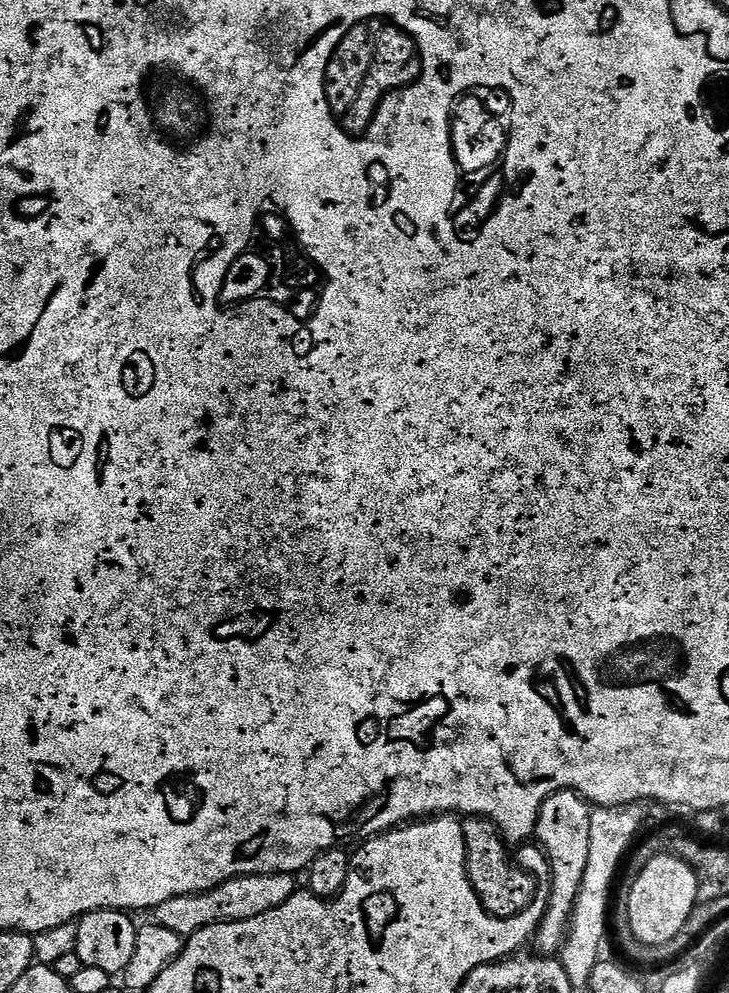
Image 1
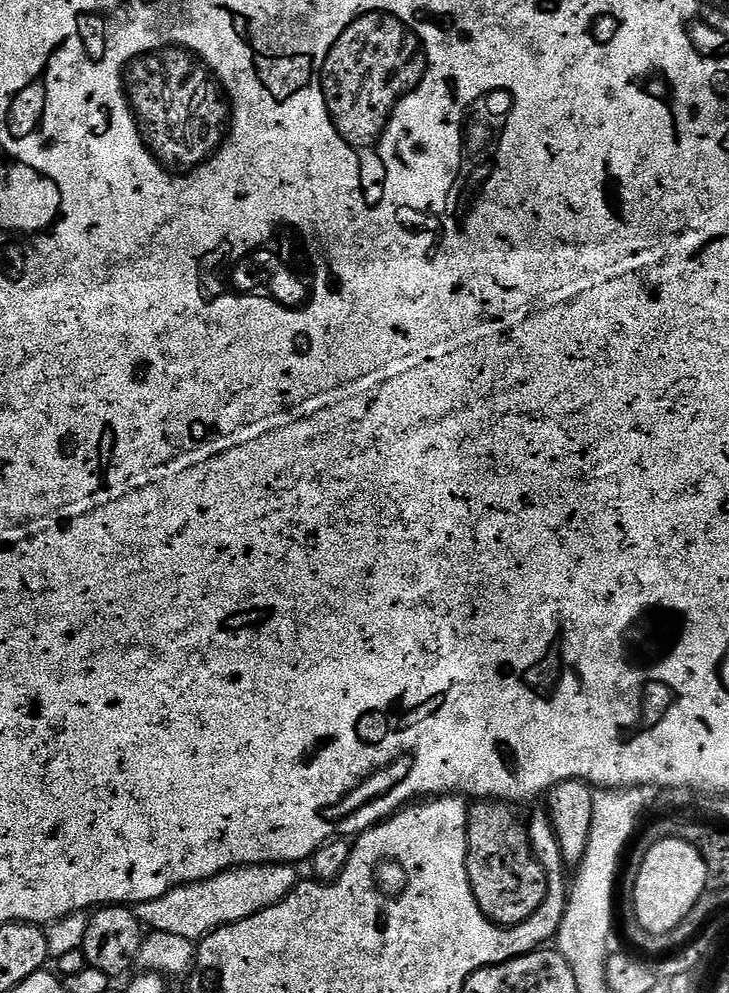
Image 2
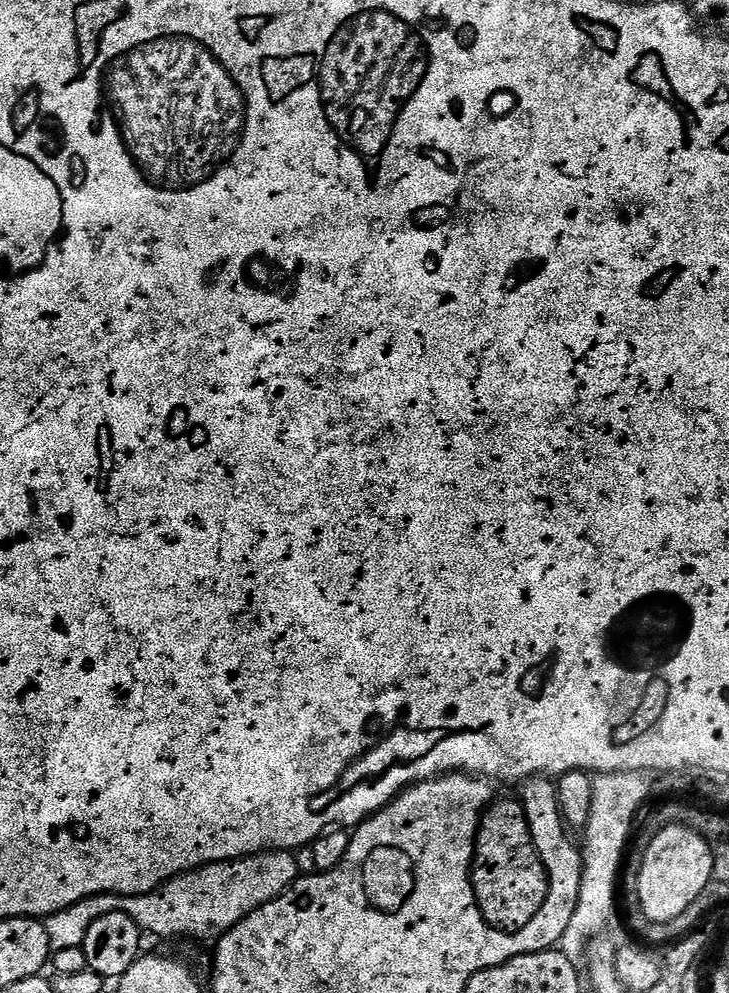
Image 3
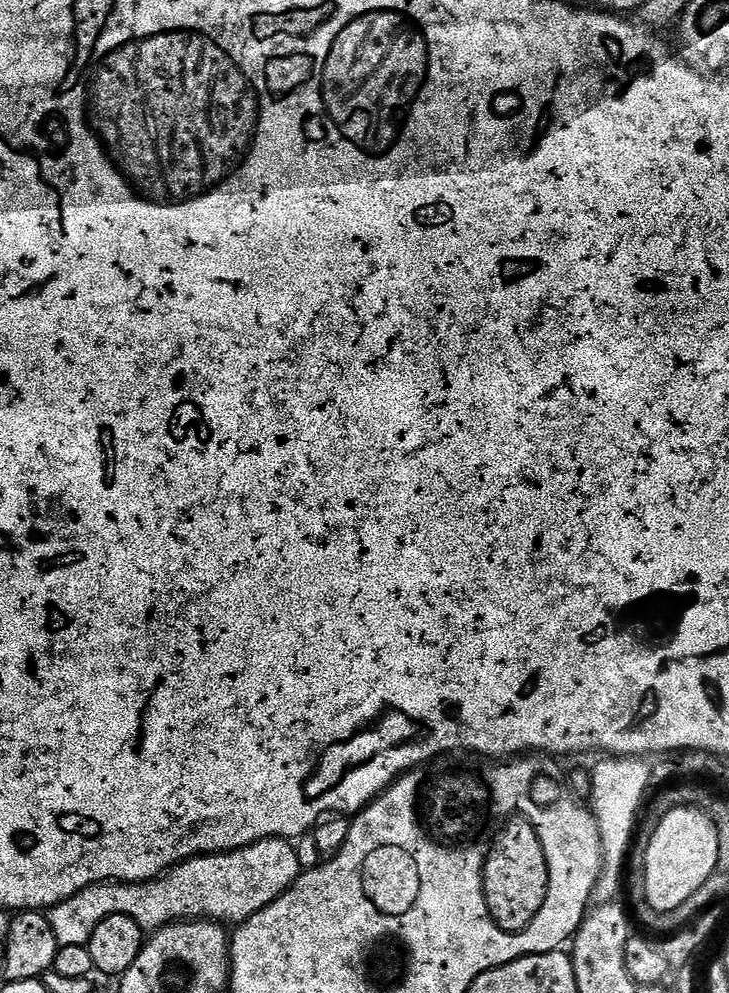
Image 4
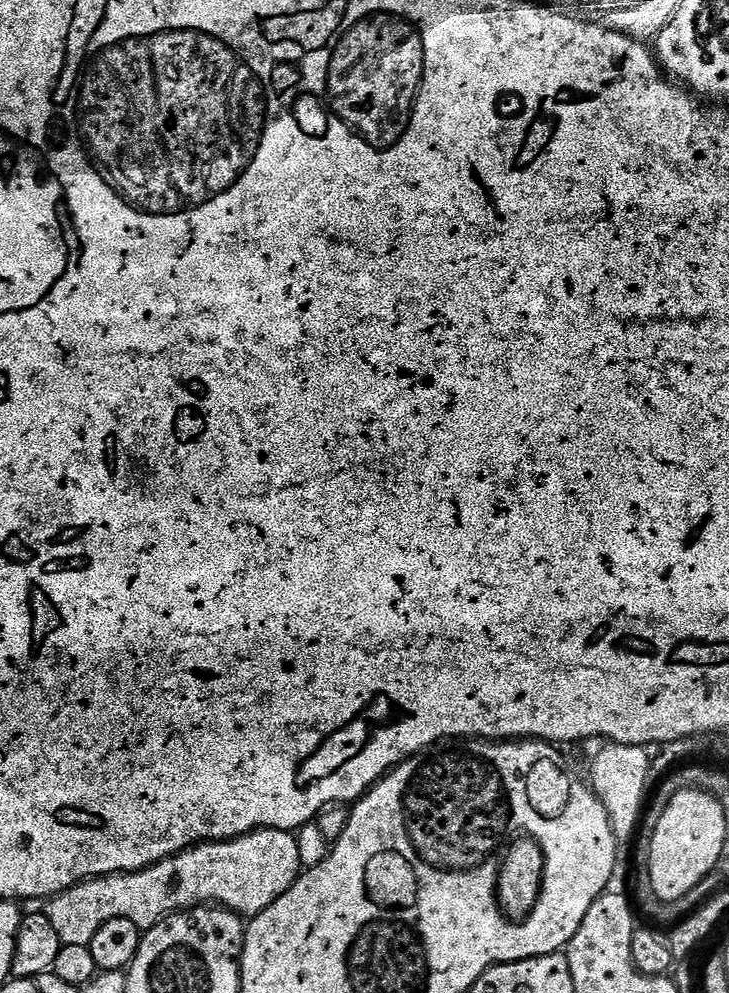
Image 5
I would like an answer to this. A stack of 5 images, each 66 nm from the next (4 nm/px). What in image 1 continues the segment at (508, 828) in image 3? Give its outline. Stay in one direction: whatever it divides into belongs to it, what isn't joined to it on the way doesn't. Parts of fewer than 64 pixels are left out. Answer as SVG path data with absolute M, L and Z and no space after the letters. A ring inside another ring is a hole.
M472 816L467 817L462 826L466 842L467 874L483 908L500 919L517 916L528 909L538 898L539 881L520 868L513 859L510 860L509 847L497 825L484 817Z

